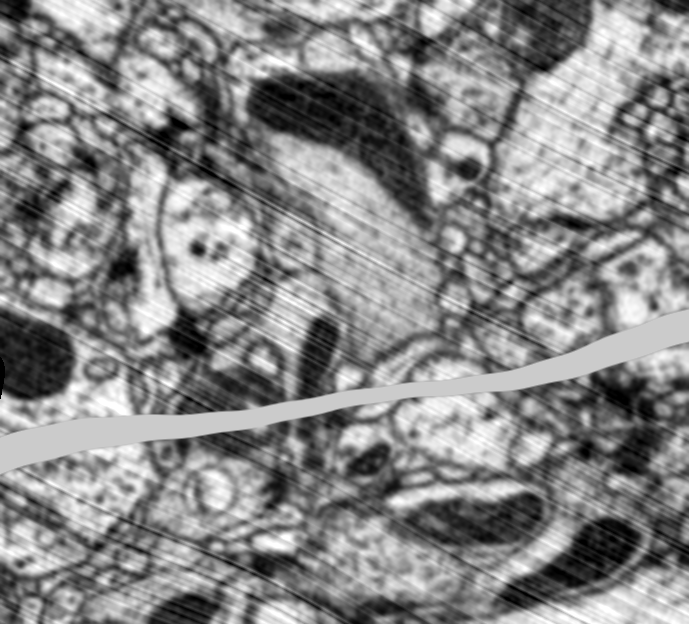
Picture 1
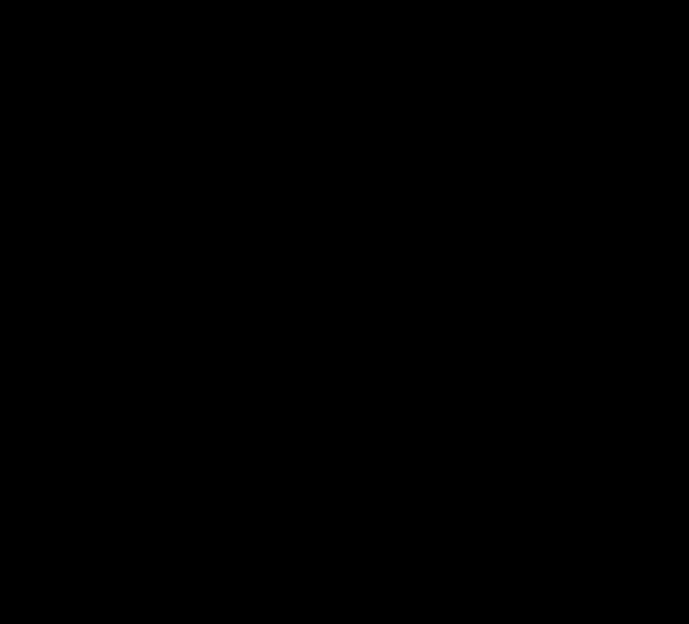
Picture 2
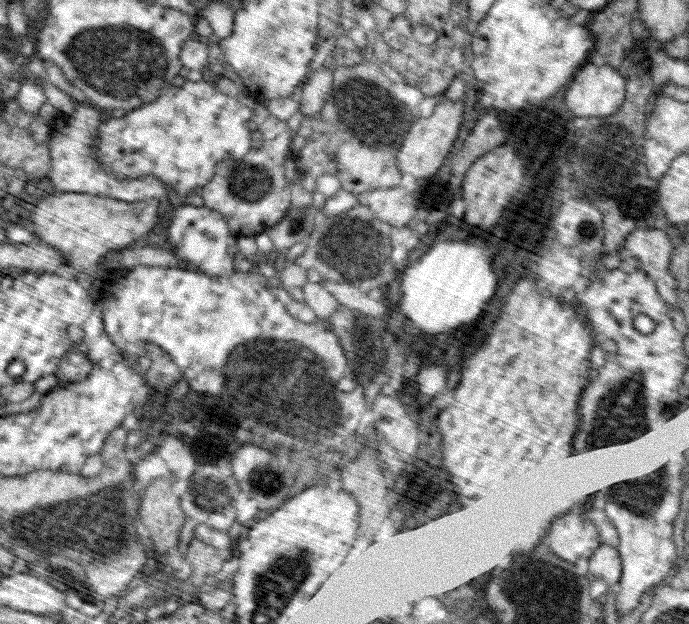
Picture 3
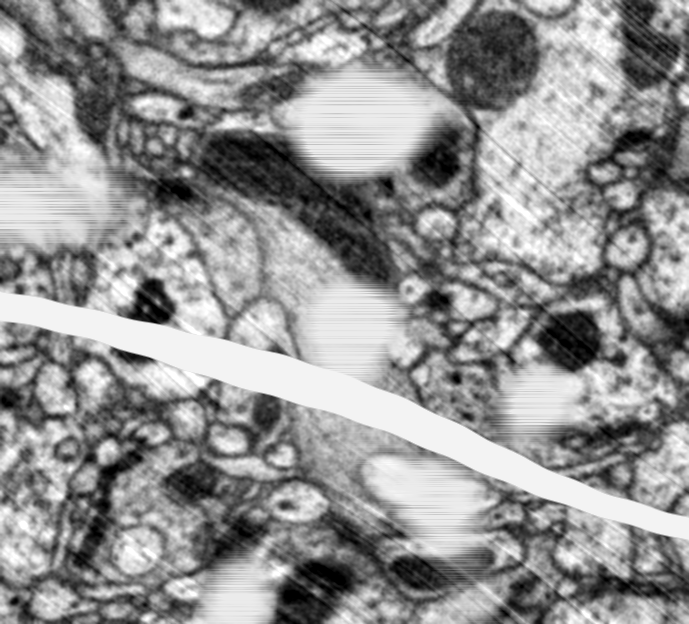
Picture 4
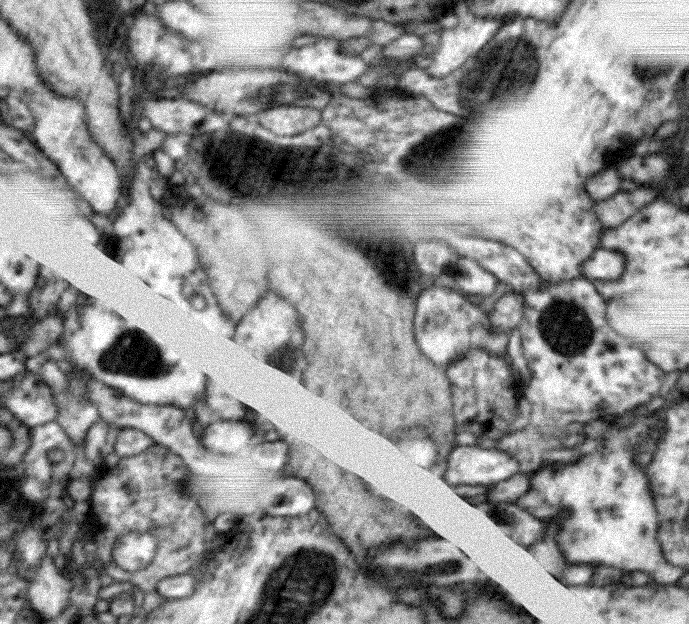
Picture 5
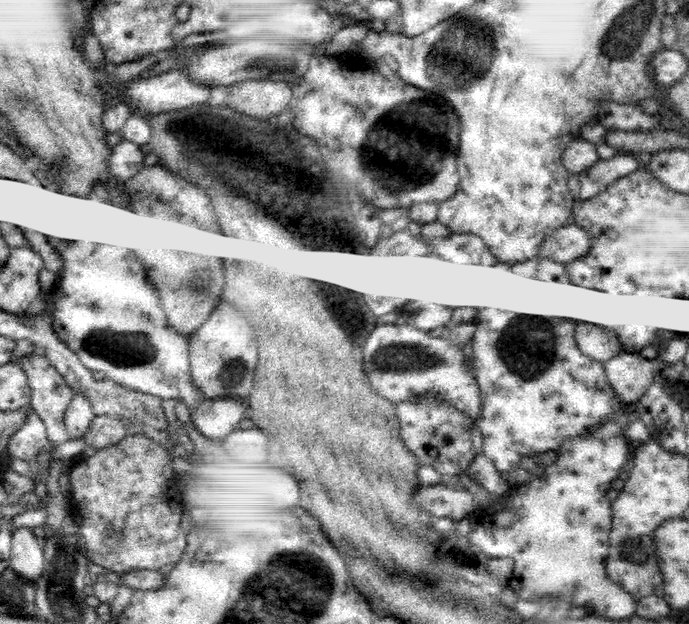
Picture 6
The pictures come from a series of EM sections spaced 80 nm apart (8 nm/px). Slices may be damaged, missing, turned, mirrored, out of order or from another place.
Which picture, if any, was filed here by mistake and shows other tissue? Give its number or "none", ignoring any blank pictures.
3

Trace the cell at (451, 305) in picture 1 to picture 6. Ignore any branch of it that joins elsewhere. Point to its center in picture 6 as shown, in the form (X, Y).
(401, 362)

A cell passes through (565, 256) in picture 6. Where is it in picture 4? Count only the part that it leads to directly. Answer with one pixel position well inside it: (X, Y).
(629, 248)

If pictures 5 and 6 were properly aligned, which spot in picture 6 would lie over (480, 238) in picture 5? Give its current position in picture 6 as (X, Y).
(444, 235)

